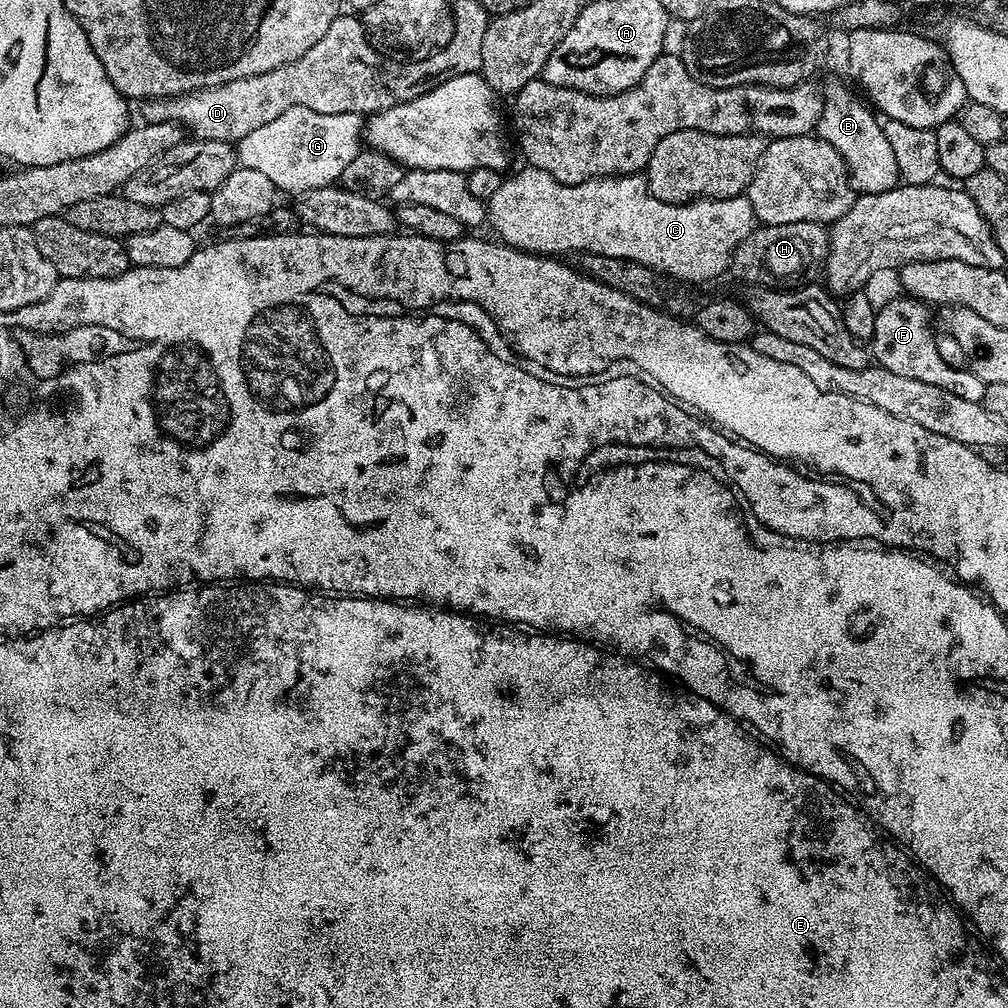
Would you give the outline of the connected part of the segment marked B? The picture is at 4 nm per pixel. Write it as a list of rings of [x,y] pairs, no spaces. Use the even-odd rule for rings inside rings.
[[[832,84],[826,88],[824,109],[814,132],[820,139],[830,142],[834,150],[838,150],[847,169],[848,179],[857,193],[885,192],[901,183],[898,162],[894,159],[894,150],[890,142],[886,142],[884,126],[877,113],[855,91],[853,92],[844,84]]]

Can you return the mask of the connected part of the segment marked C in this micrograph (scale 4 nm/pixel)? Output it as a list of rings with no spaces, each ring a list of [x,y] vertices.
[[[524,166],[517,176],[509,175],[486,200],[486,220],[503,243],[524,252],[564,254],[560,252],[593,252],[610,258],[630,258],[650,266],[663,276],[677,282],[712,280],[729,271],[737,246],[752,232],[757,223],[747,195],[731,196],[725,200],[691,200],[688,204],[671,204],[654,198],[643,175],[599,176],[581,184],[558,182],[546,170]]]

